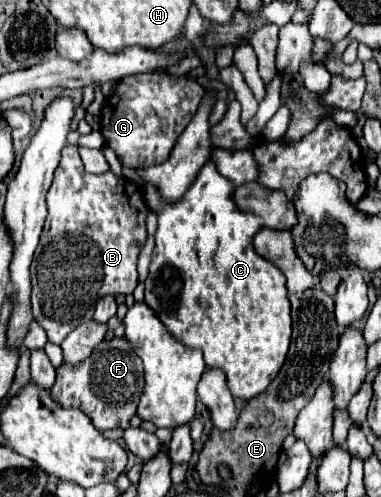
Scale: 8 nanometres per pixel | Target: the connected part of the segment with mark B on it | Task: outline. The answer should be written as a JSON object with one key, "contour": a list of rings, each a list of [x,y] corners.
{"contour":[[[67,145],[63,149],[61,163],[55,171],[53,185],[47,193],[47,219],[33,255],[31,267],[31,313],[45,329],[51,343],[63,343],[67,333],[71,333],[77,323],[89,321],[93,317],[93,307],[103,295],[129,295],[137,287],[137,255],[147,239],[145,219],[149,209],[141,191],[129,181],[119,179],[111,171],[105,175],[89,175],[79,157],[77,145]]]}

